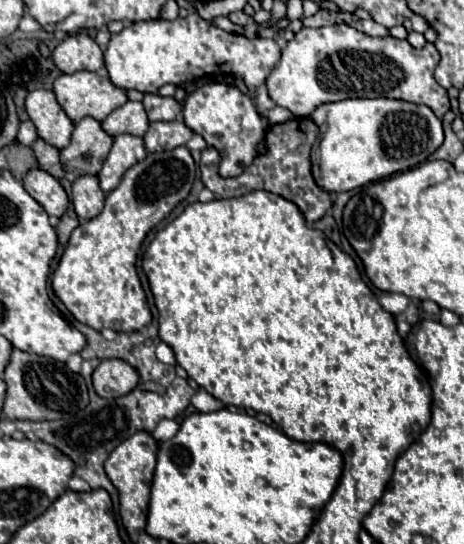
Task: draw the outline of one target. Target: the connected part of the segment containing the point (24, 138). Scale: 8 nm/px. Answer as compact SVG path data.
M30 120L22 122L22 124L20 124L20 130L18 130L18 138L16 138L16 140L18 140L20 144L24 144L24 146L32 146L36 138L38 138L36 126L34 126Z

